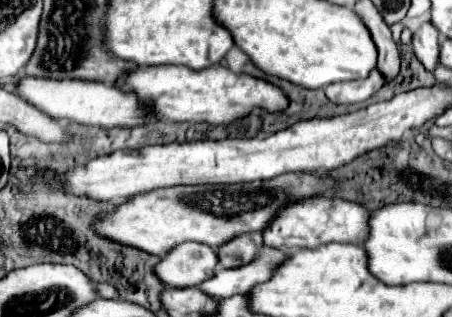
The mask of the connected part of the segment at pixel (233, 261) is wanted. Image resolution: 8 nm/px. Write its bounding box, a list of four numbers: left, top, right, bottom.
[218,232,262,268]

